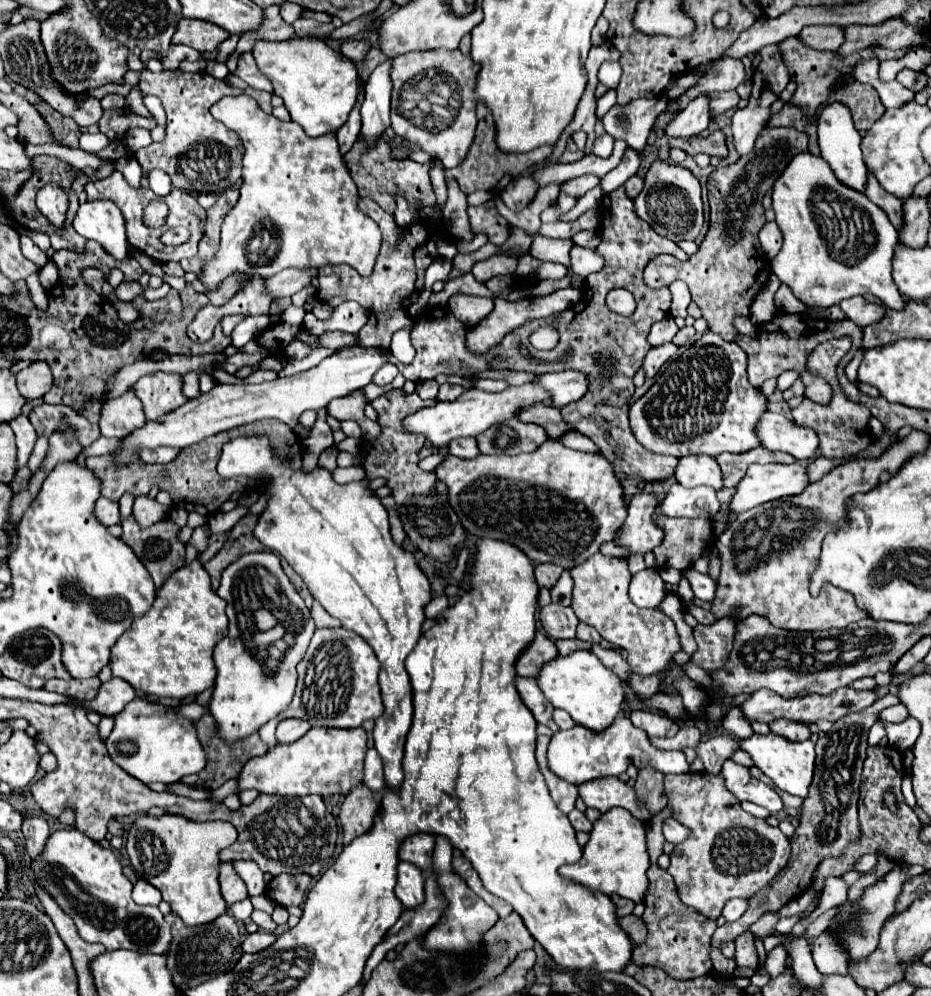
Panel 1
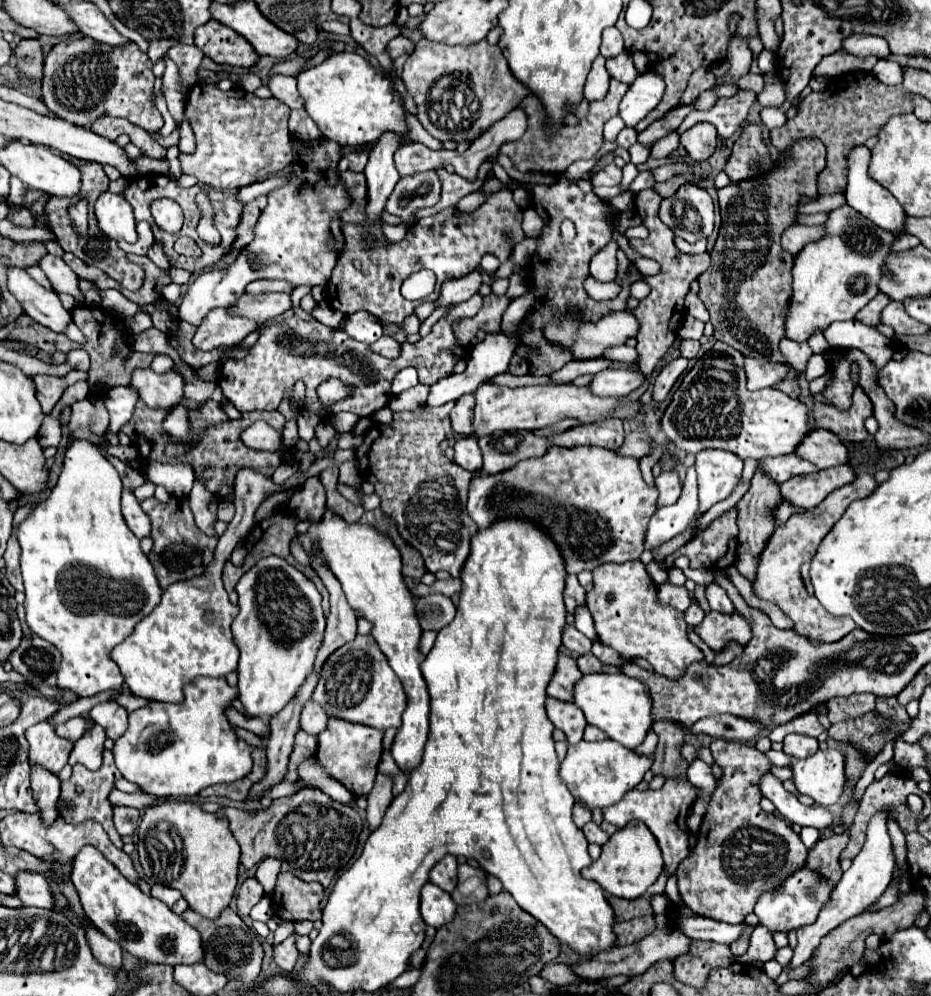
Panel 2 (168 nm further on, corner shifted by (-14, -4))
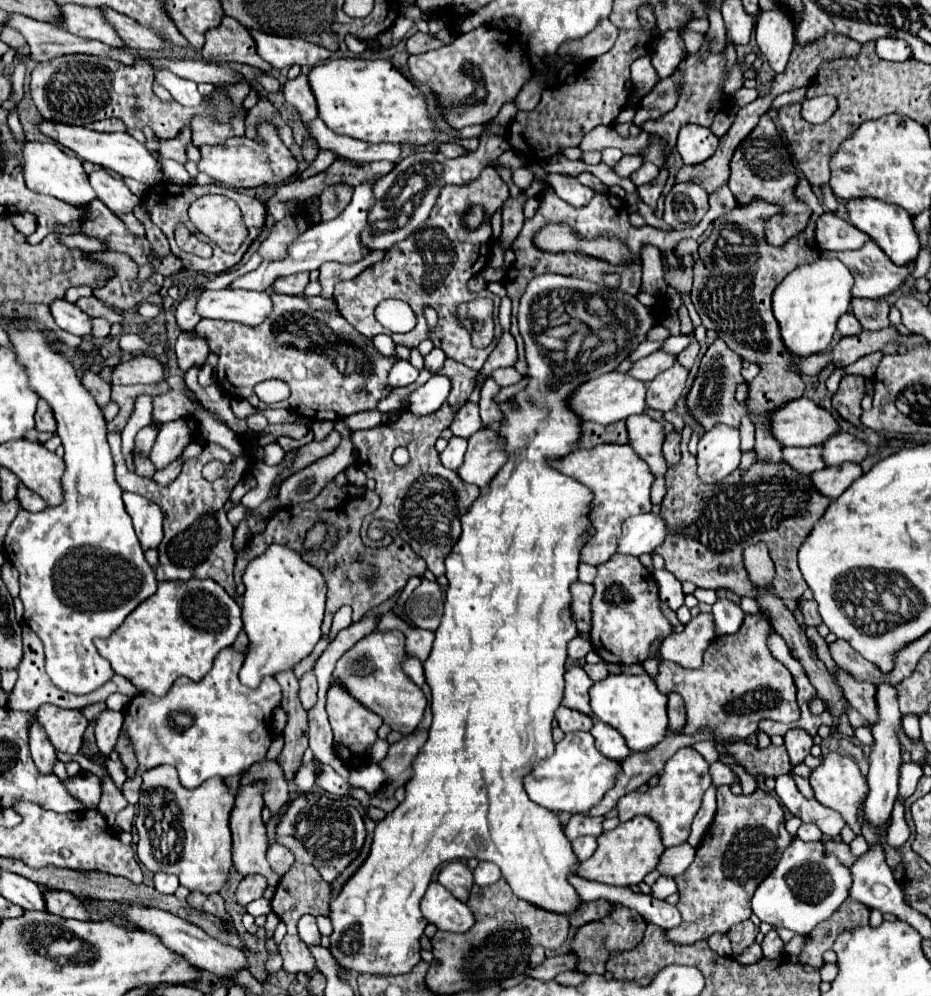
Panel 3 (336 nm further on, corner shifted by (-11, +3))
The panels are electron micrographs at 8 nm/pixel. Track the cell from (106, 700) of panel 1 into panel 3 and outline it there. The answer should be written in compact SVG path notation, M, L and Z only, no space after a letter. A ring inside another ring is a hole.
M105 710L97 718L97 728L95 728L95 738L99 752L109 758L109 754L115 750L115 742L119 738L119 730L123 726L123 714L115 710Z

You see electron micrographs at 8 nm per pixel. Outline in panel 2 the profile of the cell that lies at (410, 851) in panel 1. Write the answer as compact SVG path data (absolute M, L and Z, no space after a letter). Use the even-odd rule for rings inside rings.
M446 855L442 861L438 861L438 865L434 865L434 869L430 871L430 881L436 883L440 889L452 893L456 885L456 857Z

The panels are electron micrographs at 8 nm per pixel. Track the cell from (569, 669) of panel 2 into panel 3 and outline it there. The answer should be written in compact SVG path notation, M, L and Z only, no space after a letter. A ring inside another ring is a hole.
M573 666L565 672L565 696L563 696L563 706L583 712L591 718L595 718L591 706L589 706L589 688L593 686L593 680L585 674L583 668Z

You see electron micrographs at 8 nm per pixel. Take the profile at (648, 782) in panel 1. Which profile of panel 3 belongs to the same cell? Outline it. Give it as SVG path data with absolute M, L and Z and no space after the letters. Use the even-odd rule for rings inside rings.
M675 692L669 694L667 712L669 712L669 732L681 730L685 726L685 708L683 708L683 698L679 698L679 694Z

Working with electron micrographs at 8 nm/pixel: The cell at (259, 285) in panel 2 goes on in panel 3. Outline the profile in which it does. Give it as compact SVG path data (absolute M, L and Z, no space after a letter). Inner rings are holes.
M299 272L299 274L291 274L285 278L279 278L271 288L273 292L279 294L289 294L289 296L303 296L305 286L309 284L309 274L307 272Z

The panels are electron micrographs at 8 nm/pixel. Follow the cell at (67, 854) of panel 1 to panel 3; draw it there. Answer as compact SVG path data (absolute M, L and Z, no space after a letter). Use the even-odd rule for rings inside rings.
M127 904L123 916L125 916L133 926L157 934L167 948L171 948L171 950L177 952L177 954L183 954L183 956L185 956L193 966L197 966L199 970L207 970L207 972L215 974L215 976L221 978L221 980L229 980L229 978L235 976L237 972L249 970L249 962L247 962L247 956L245 956L243 950L233 948L233 946L229 946L229 944L221 944L219 940L215 940L215 938L211 938L209 934L205 934L205 930L201 930L199 926L193 926L191 922L185 922L183 918L177 918L177 916L173 916L173 914L169 914L169 912L163 912L163 910L145 908L145 906L139 906L139 904Z

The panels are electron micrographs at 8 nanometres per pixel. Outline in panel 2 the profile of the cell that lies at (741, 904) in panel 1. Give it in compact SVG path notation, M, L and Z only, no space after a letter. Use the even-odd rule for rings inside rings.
M802 867L794 875L790 875L780 885L780 889L762 895L754 907L754 913L758 915L760 925L766 925L770 931L792 931L800 925L808 925L808 923L816 921L822 905L830 897L830 891L832 891L830 883L826 883L822 877L818 877L818 873Z

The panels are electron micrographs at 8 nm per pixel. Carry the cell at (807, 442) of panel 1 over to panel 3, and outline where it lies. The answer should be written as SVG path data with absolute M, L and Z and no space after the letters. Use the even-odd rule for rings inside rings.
M839 432L839 434L831 436L821 448L823 448L823 458L825 458L827 466L835 466L835 464L843 464L843 462L859 464L869 454L869 444L847 432Z

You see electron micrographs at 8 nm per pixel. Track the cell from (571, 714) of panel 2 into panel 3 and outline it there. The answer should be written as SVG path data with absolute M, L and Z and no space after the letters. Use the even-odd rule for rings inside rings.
M561 706L557 710L557 722L559 722L559 728L563 732L577 732L577 730L589 732L591 726L593 726L593 720L591 718L587 718L585 714L581 714L577 710L569 710L565 706Z

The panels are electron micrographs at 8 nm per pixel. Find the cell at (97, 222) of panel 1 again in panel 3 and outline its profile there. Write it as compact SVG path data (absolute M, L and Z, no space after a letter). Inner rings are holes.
M105 168L91 172L89 180L93 190L99 194L99 200L111 212L131 212L139 204L139 198L125 186L125 182L111 178Z

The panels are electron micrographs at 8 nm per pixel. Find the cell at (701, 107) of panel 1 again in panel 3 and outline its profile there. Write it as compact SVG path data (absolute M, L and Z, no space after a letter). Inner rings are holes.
M687 124L679 132L677 150L683 158L683 164L695 166L695 164L705 162L707 158L711 158L715 154L717 146L719 146L719 138L709 128L703 128L697 124Z

